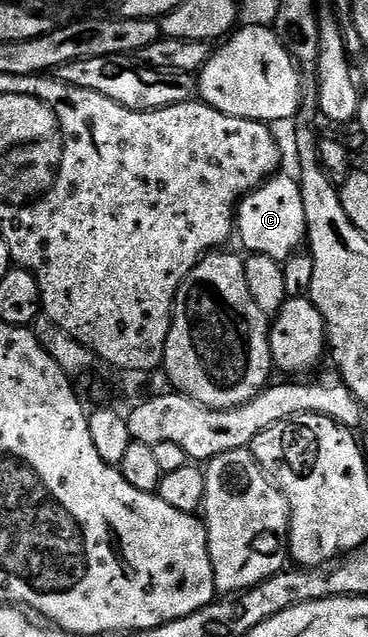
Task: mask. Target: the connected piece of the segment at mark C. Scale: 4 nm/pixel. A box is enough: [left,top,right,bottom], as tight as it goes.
[236,175,308,263]

